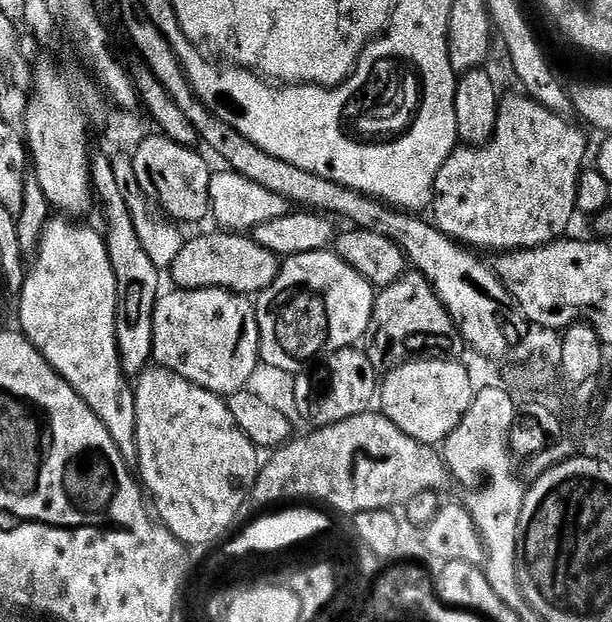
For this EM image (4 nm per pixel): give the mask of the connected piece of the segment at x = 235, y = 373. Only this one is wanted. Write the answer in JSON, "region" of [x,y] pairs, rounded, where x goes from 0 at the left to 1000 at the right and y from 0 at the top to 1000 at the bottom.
{"region":[[[281,465],[276,474],[263,473],[250,506],[248,574],[253,588],[291,600],[291,606],[304,606],[304,613],[338,629],[348,629],[351,635],[374,638],[386,629],[400,627],[408,613],[408,600],[415,600],[415,593],[428,580],[425,531],[413,482],[363,465]]]}

